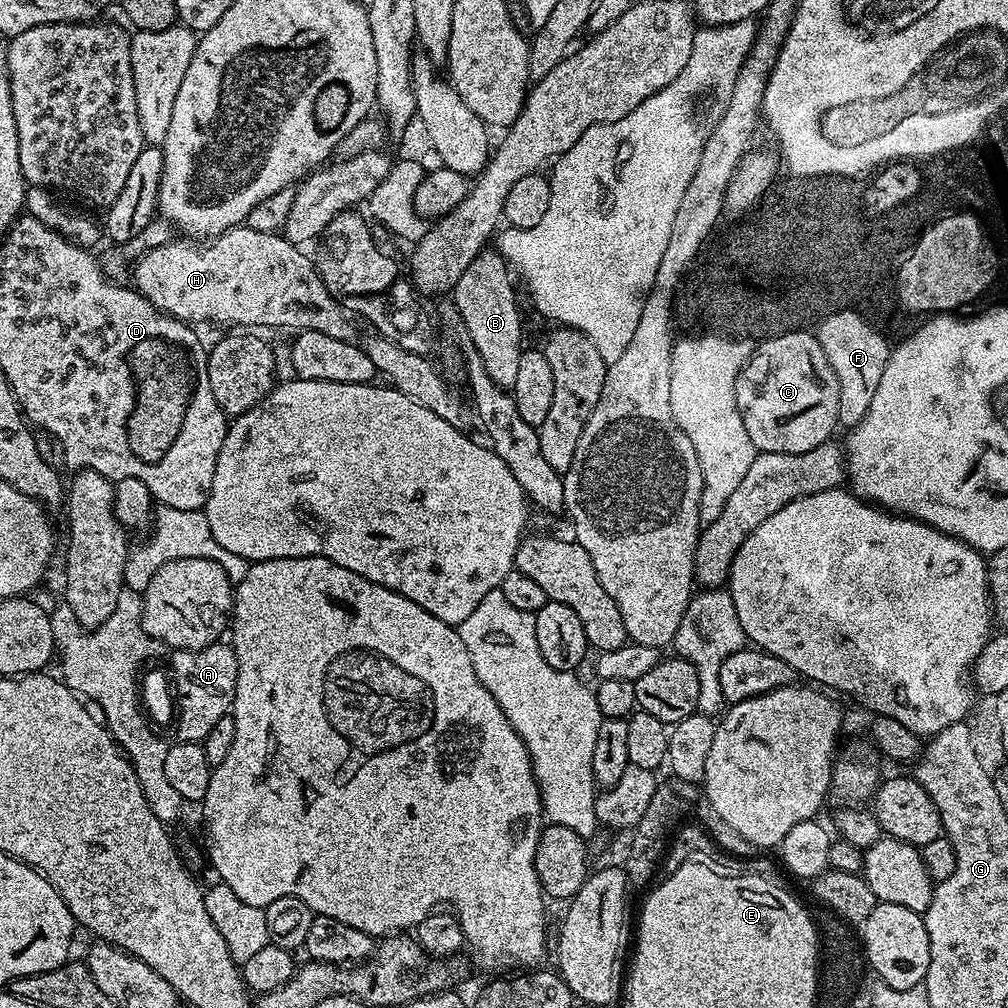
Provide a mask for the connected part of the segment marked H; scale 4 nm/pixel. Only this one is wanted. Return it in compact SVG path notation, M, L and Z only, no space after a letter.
M237 226L224 232L221 236L209 239L204 243L184 242L188 244L178 244L179 242L171 242L166 245L151 248L143 257L136 261L134 269L136 269L136 281L134 287L136 291L145 296L153 306L160 312L164 312L168 316L173 316L175 320L183 320L189 326L201 326L200 324L241 324L244 330L264 330L260 328L292 328L291 330L318 330L322 334L326 334L330 338L338 338L339 340L353 339L352 328L348 325L350 319L349 313L341 307L339 301L329 294L328 288L322 282L322 278L316 273L315 263L301 250L297 245L291 244L290 241L284 239L283 235L276 232L259 232L247 226Z

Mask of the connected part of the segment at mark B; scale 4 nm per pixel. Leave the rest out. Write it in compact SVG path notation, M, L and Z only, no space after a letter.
M485 250L476 255L470 266L466 266L466 274L458 278L454 289L456 309L458 314L462 314L462 322L466 322L466 330L470 330L470 342L474 342L474 347L482 356L486 374L506 389L511 389L515 382L522 351L520 308L516 305L516 292L512 289L511 279L508 263L499 252Z

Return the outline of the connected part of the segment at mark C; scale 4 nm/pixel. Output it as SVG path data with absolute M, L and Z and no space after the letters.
M791 332L790 334L782 334L773 340L763 341L749 356L744 363L744 369L738 374L736 379L736 401L738 402L738 410L742 422L746 426L746 434L750 434L750 442L754 442L757 452L781 452L782 454L802 454L806 450L814 450L814 446L822 446L829 443L833 439L832 431L838 428L838 410L840 403L838 402L838 390L836 382L833 380L832 372L829 372L829 364L825 364L824 356L821 356L820 348L817 343L813 343L810 335L805 332Z

